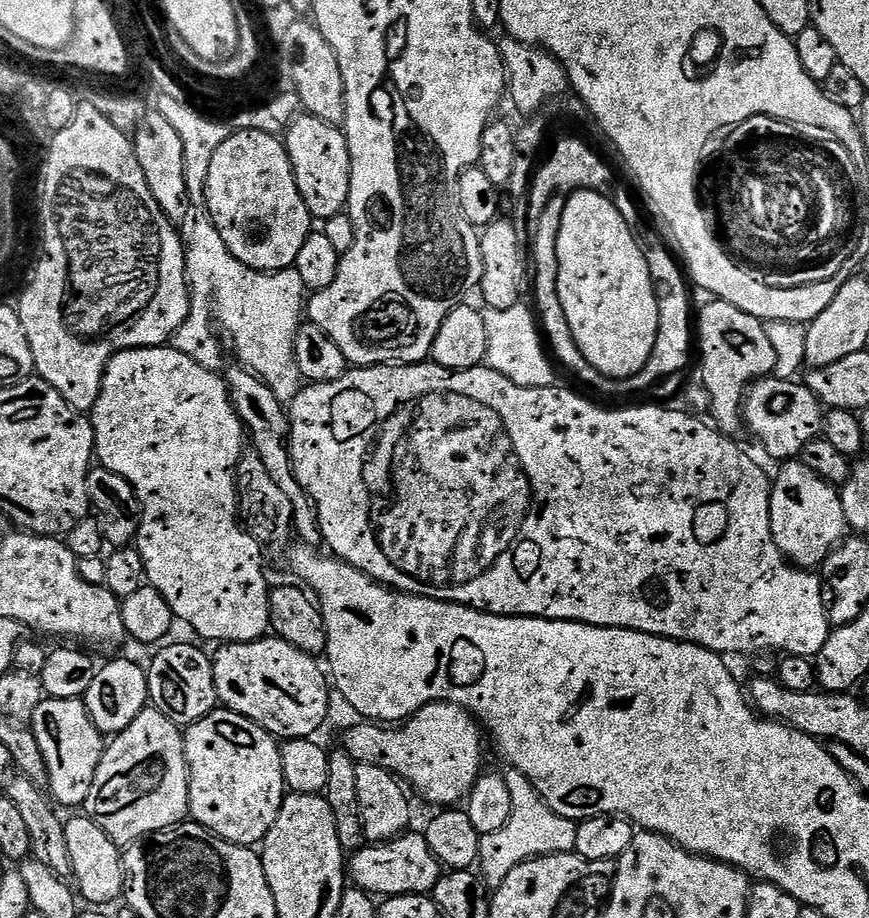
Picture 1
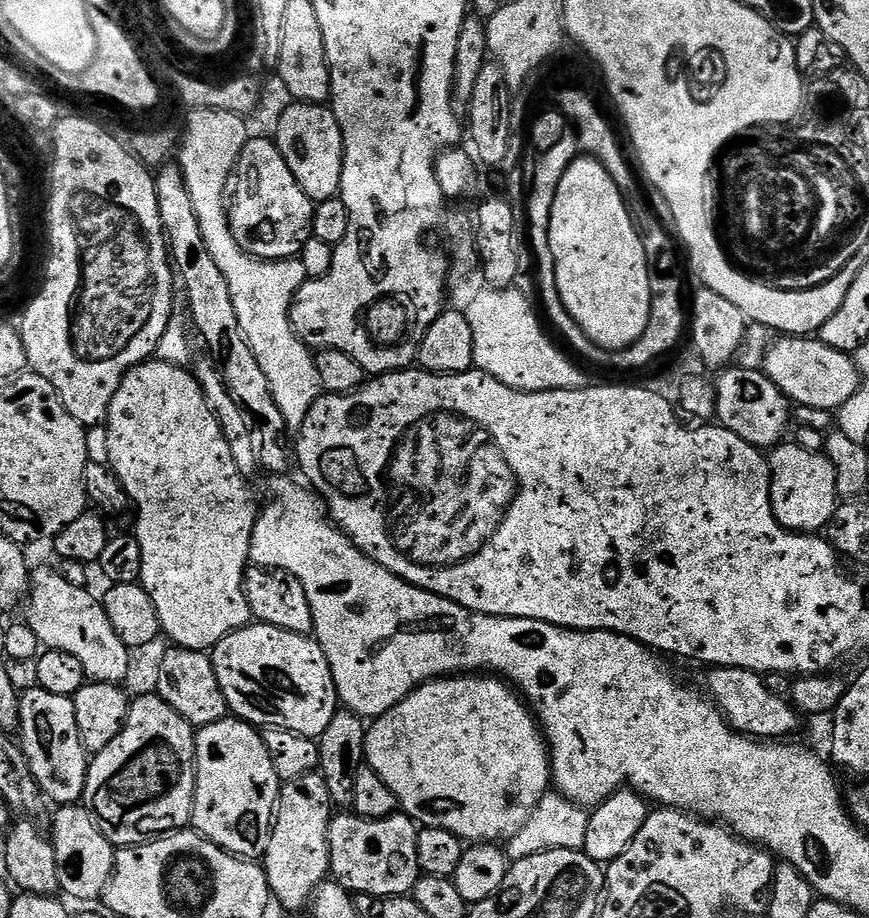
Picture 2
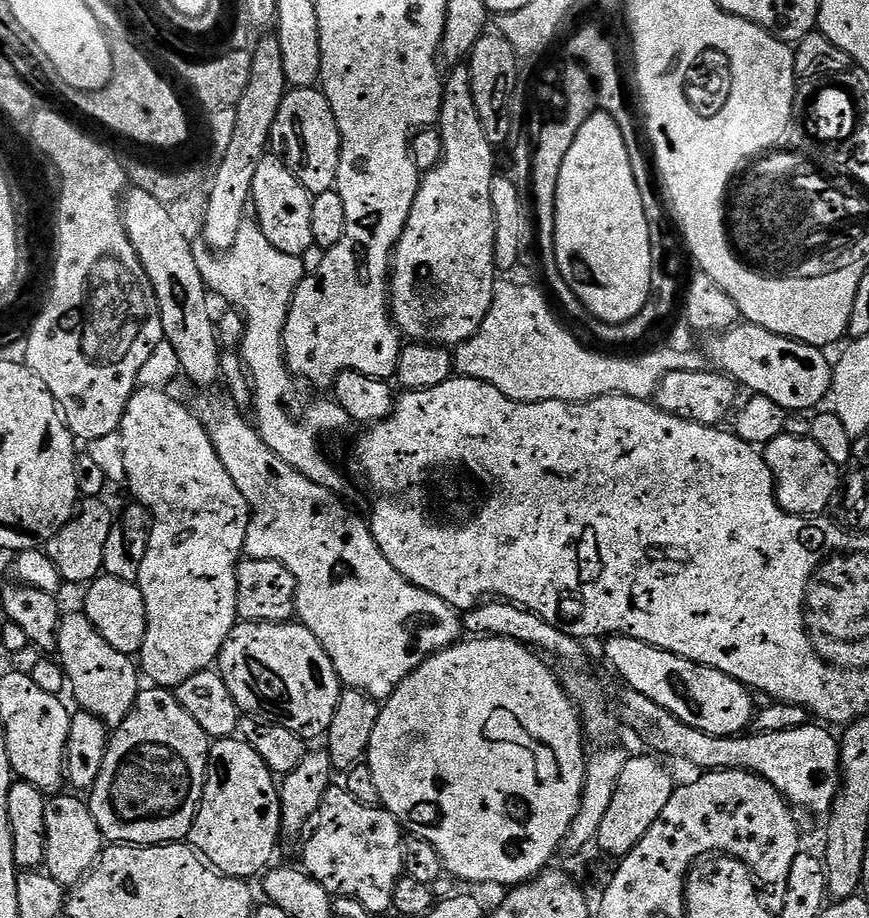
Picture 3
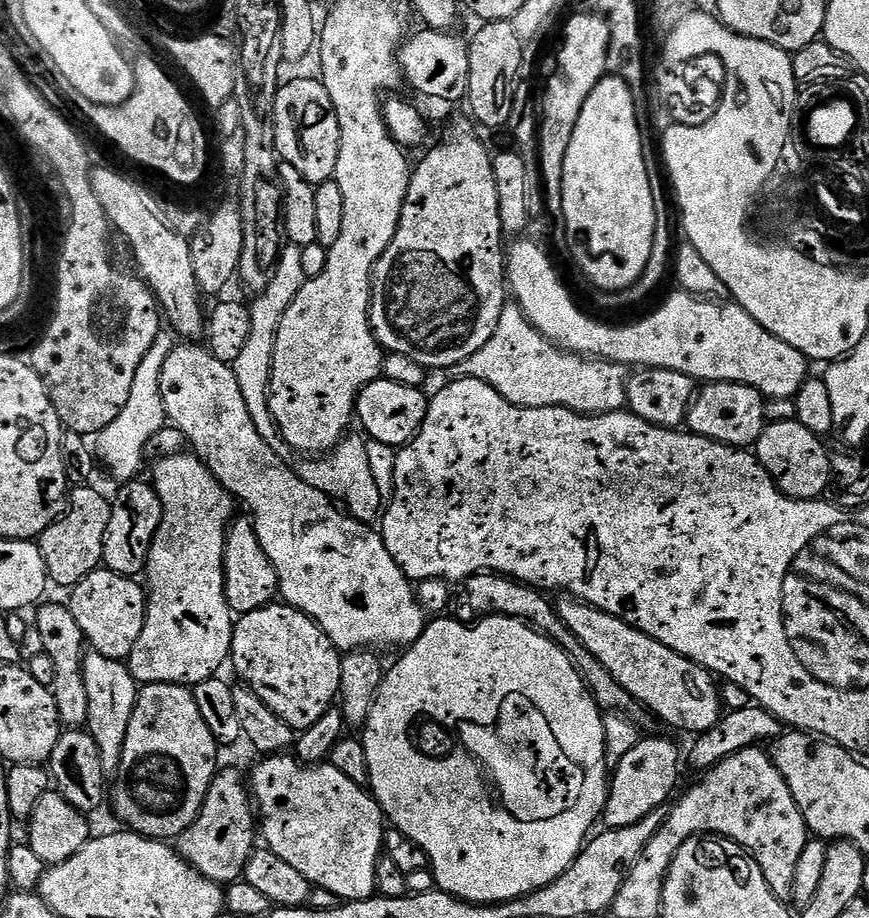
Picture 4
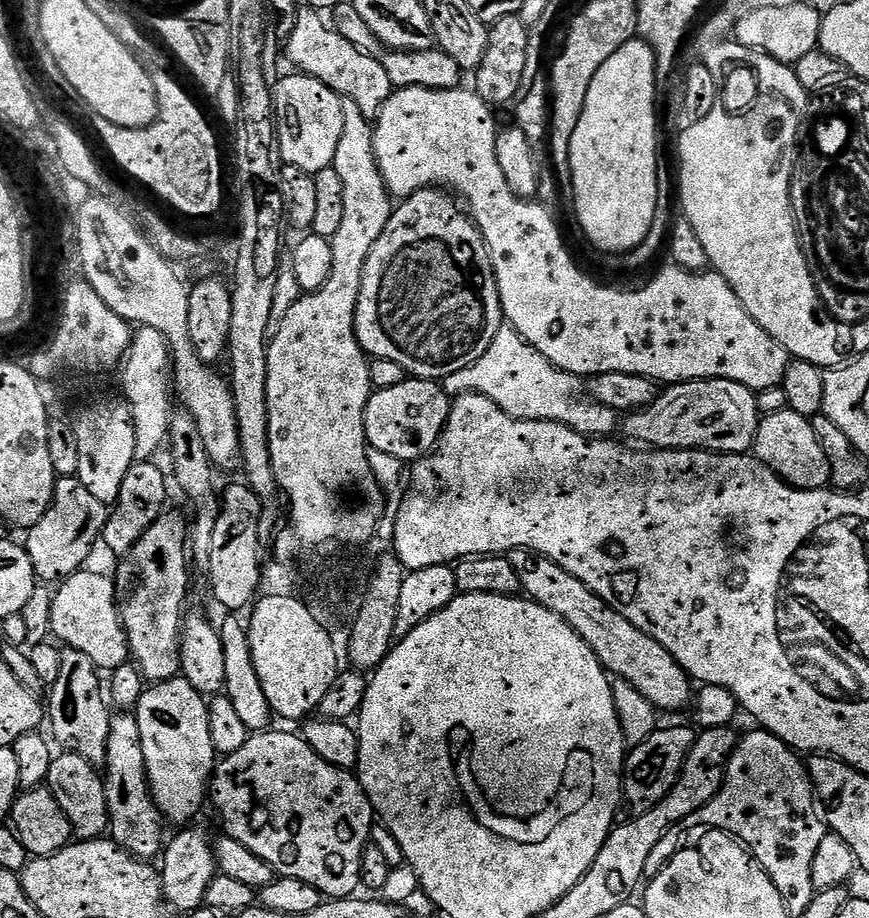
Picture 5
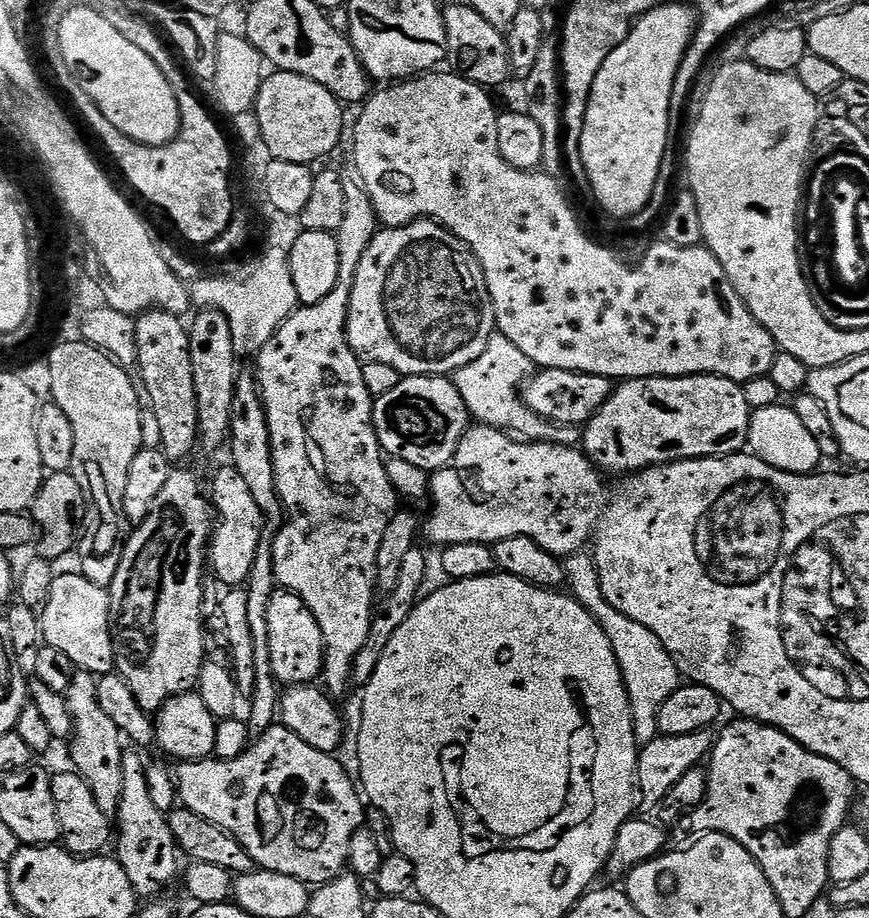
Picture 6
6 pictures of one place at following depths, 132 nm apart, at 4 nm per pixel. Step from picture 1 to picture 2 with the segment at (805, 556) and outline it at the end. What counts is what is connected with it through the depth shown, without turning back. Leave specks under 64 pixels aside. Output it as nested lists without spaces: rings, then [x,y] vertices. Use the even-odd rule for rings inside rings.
[[[781,442],[771,449],[767,461],[772,471],[770,498],[778,523],[801,534],[816,534],[827,529],[838,503],[835,468],[827,456],[823,452],[802,450],[794,442]]]

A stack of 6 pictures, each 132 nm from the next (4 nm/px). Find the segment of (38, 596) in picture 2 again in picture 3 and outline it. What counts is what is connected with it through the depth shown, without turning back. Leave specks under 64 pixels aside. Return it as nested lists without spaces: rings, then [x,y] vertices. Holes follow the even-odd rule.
[[[65,615],[60,621],[60,629],[56,635],[56,651],[60,664],[64,668],[67,683],[72,688],[72,696],[83,711],[94,714],[109,730],[115,730],[132,711],[136,695],[142,687],[142,676],[138,664],[133,657],[114,650],[94,630],[87,616]]]

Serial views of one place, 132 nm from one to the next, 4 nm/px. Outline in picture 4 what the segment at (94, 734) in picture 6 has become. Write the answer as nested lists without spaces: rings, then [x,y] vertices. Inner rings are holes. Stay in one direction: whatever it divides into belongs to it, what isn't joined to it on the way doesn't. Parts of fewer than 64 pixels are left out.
[[[41,603],[35,609],[37,612],[34,627],[42,638],[45,654],[54,661],[54,682],[51,690],[54,702],[58,706],[60,723],[65,729],[80,730],[87,725],[90,714],[90,698],[86,698],[86,682],[82,678],[86,641],[82,634],[82,626],[78,626],[71,607],[67,603],[48,603]]]

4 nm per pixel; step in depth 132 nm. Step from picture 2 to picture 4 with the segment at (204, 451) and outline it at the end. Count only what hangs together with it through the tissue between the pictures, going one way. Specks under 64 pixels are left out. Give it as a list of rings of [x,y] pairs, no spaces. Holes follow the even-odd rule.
[[[195,454],[168,456],[156,464],[151,483],[162,502],[162,522],[156,531],[148,555],[146,599],[148,610],[134,650],[126,661],[137,685],[182,684],[195,686],[213,679],[220,667],[227,665],[232,651],[234,613],[228,605],[224,585],[224,551],[229,527],[234,519],[234,498],[214,478],[212,471]]]

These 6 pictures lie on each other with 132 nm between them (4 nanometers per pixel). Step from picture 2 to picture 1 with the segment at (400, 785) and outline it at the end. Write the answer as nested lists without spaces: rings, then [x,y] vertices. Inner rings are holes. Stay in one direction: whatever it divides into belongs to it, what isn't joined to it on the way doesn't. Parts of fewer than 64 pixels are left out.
[[[427,704],[425,708],[419,708],[417,712],[411,713],[408,719],[403,721],[402,726],[381,726],[376,722],[356,722],[352,729],[344,736],[344,744],[342,744],[343,751],[350,754],[350,758],[354,758],[357,764],[369,764],[370,766],[382,766],[387,772],[392,773],[393,776],[399,778],[405,785],[410,786],[412,784],[411,791],[421,796],[428,804],[440,804],[436,806],[456,806],[456,804],[465,799],[468,793],[471,792],[472,787],[476,785],[477,780],[482,775],[482,769],[480,767],[484,764],[484,740],[486,744],[486,736],[482,731],[479,723],[471,716],[464,708],[460,708],[456,704]]]

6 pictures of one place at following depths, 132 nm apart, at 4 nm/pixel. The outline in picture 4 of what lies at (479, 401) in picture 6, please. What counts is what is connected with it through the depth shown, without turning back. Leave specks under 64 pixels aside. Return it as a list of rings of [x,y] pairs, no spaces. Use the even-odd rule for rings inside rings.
[[[515,302],[505,303],[502,318],[498,318],[498,330],[490,334],[490,342],[486,342],[478,354],[470,354],[466,362],[458,362],[458,366],[451,368],[450,372],[453,377],[462,380],[474,378],[486,382],[498,390],[506,402],[523,408],[569,408],[581,416],[601,416],[607,412],[623,412],[628,406],[630,372],[625,365],[599,358],[585,358],[556,347],[524,317],[524,312]]]

